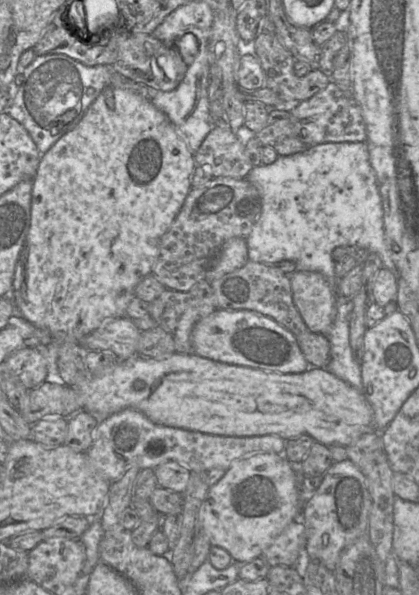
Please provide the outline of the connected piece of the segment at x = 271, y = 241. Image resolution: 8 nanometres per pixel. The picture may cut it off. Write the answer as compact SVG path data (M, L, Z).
M366 141L325 142L309 146L300 153L278 155L271 164L254 166L246 179L257 188L262 200L260 216L246 238L249 260L266 264L291 260L296 263L297 270L319 272L335 286L337 278L332 252L336 247L354 246L378 254L384 267L395 276L400 275L388 254L382 199Z

